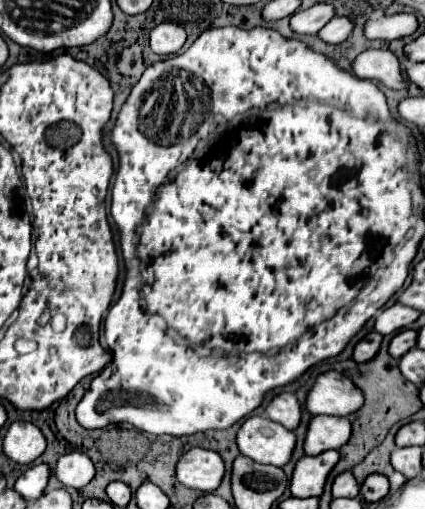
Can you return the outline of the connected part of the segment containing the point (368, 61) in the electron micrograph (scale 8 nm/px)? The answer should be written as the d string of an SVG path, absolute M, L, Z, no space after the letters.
M367 49L353 61L353 73L361 79L379 81L389 89L407 89L407 75L389 49Z

